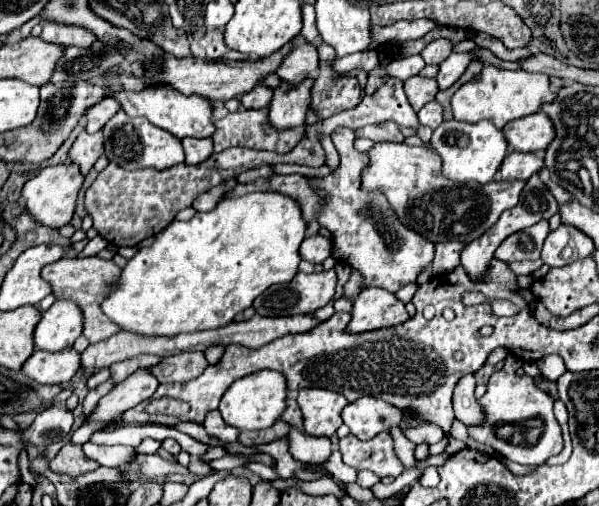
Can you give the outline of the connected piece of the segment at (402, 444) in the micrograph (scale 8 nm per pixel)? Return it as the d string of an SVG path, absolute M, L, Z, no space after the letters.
M393 427L393 429L389 429L391 431L391 437L393 437L393 441L395 441L395 453L397 453L397 457L399 457L399 461L403 463L403 467L405 469L415 469L417 467L417 463L419 463L419 459L415 459L415 443L411 443L403 433L401 433L401 429L399 427Z

